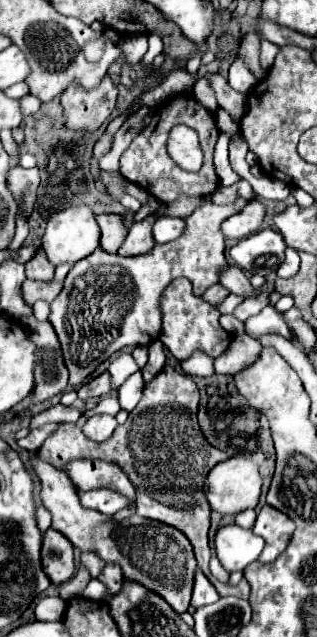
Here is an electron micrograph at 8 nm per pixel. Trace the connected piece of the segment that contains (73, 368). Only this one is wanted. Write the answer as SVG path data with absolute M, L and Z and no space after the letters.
M238 199L236 207L220 207L214 203L204 203L190 217L186 217L186 231L182 233L182 237L166 245L156 245L146 255L122 257L122 255L110 255L102 249L96 249L94 253L90 253L90 257L84 257L82 261L78 261L78 265L70 269L62 291L52 301L52 313L50 313L50 323L62 343L64 363L70 371L70 385L80 385L104 359L108 359L112 353L120 351L122 347L150 345L152 341L158 339L158 331L162 323L162 313L158 307L160 295L170 285L170 281L178 277L190 279L196 295L202 295L210 285L218 283L218 271L228 265L224 259L224 237L222 237L220 225L230 215L242 211L244 205L246 205L244 199Z

